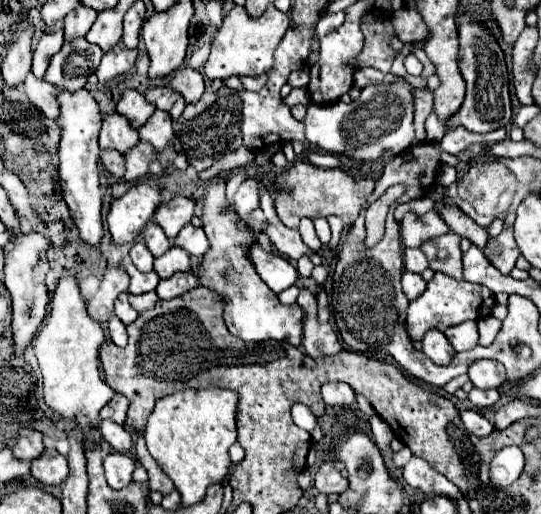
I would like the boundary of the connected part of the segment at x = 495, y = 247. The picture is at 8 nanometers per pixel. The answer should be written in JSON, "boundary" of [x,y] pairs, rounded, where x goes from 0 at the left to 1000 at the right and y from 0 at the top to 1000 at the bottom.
{"boundary":[[[939,414],[939,422],[932,426],[928,453],[913,465],[902,465],[898,481],[891,484],[898,504],[932,535],[943,535],[943,527],[954,516],[954,504],[961,500],[961,484],[946,457],[946,434],[950,434],[950,414]]]}

